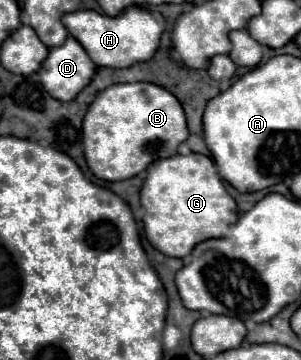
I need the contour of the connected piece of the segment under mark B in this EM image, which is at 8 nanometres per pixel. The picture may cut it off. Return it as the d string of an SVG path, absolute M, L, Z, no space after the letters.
M119 83L103 89L93 99L83 119L85 159L93 175L103 181L123 181L123 179L135 177L137 173L145 171L151 161L175 155L179 143L183 143L187 137L189 137L189 131L187 131L181 103L167 89L153 83Z

